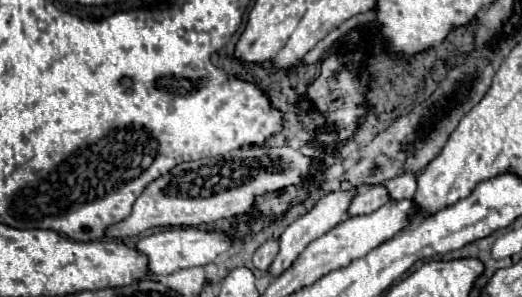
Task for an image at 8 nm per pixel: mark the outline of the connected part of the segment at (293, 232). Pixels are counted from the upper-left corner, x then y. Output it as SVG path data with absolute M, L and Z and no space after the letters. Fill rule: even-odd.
M335 191L335 193L329 193L329 195L321 197L321 199L317 201L317 205L315 205L307 215L299 217L295 223L291 223L291 225L283 231L283 235L281 235L281 239L279 239L281 249L279 249L275 261L273 261L271 267L269 267L269 275L271 275L271 277L279 277L279 275L299 257L299 253L301 253L311 241L319 239L319 237L325 235L329 229L333 229L339 221L343 221L343 219L345 219L345 213L347 213L347 207L349 207L349 203L351 203L351 199L353 199L355 193L357 193L357 191Z

